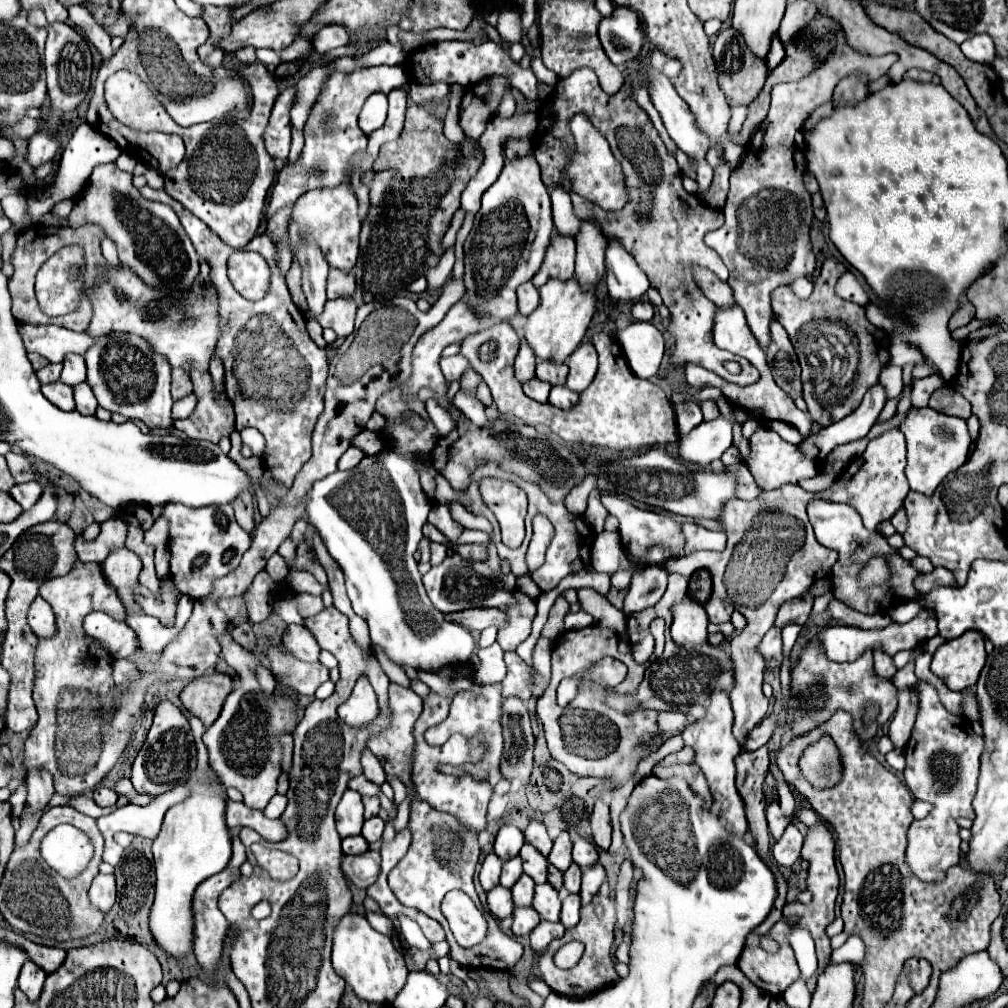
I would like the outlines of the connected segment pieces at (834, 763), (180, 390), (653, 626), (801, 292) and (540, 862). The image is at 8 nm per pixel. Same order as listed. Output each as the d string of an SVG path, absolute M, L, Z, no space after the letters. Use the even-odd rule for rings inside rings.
M823 736L817 744L809 746L801 756L801 770L817 788L831 788L841 778L841 760L835 742Z
M173 368L171 370L171 394L173 394L173 400L181 400L185 396L189 396L193 392L193 384L191 384L191 378L185 370L179 370L179 368Z
M661 618L654 619L650 624L650 633L655 638L655 654L661 657L665 645L665 622Z
M797 278L795 282L791 282L791 290L797 294L797 298L805 300L811 296L811 290L813 290L813 282L807 280L807 278Z
M525 844L519 856L523 860L523 872L529 874L537 884L545 884L547 882L547 858L543 858L541 852L533 848L531 844Z

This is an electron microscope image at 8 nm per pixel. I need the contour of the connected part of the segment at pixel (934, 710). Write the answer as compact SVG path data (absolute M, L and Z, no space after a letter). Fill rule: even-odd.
M919 682L917 684L919 690L919 712L917 712L917 722L913 726L911 738L907 742L907 746L903 748L907 766L905 766L905 784L911 790L913 798L917 800L925 800L931 802L935 808L933 812L923 818L923 820L915 820L909 828L909 846L907 846L907 864L911 866L911 870L925 882L939 882L943 880L947 868L959 864L961 858L961 838L959 838L959 826L957 826L957 818L965 816L965 818L973 818L973 806L971 800L975 796L977 790L977 776L979 776L979 758L983 754L983 736L975 734L971 722L965 716L953 716L947 714L947 710L943 710L943 704L937 698L937 692L931 684L927 682Z

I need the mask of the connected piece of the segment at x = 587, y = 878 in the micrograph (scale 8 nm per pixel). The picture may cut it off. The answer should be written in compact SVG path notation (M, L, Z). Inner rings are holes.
M597 864L597 866L589 868L587 872L583 872L583 884L581 884L581 892L579 892L583 906L591 902L591 898L599 892L603 882L605 882L605 870L603 870L601 864Z

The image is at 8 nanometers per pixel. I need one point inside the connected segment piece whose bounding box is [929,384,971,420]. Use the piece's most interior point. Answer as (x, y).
(947, 401)

